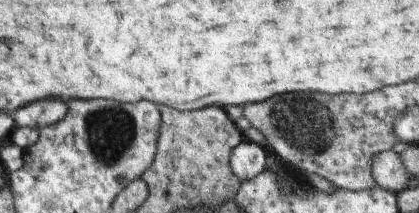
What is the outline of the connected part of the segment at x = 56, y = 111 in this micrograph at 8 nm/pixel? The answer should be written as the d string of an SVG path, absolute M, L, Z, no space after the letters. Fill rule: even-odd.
M40 99L36 103L28 103L22 111L16 111L16 125L40 131L56 121L60 121L66 113L66 103L60 99Z

